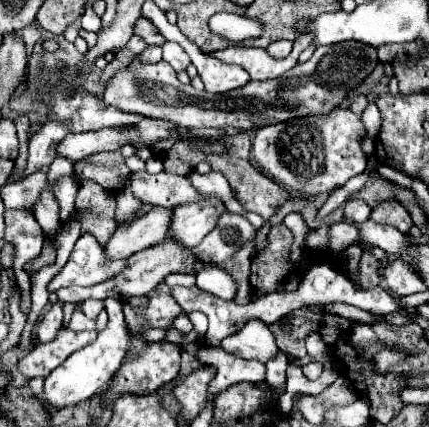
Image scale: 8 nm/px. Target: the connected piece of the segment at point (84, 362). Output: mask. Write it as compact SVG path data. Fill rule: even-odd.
M107 297L105 299L105 309L109 313L109 323L107 329L99 333L99 337L87 345L85 349L75 351L63 365L59 365L57 369L53 369L43 383L43 395L47 395L45 399L45 407L49 411L53 409L63 409L63 407L73 407L81 401L91 399L103 385L107 385L113 377L113 373L119 369L125 351L129 349L129 333L125 327L125 319L123 319L123 311L121 311L121 301Z

